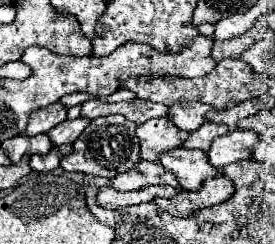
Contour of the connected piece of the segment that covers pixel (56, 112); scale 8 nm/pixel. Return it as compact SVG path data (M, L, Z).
M60 102L48 104L46 108L38 108L30 114L28 126L26 126L26 136L36 136L36 134L46 134L50 128L58 126L60 122L66 120L66 108Z

